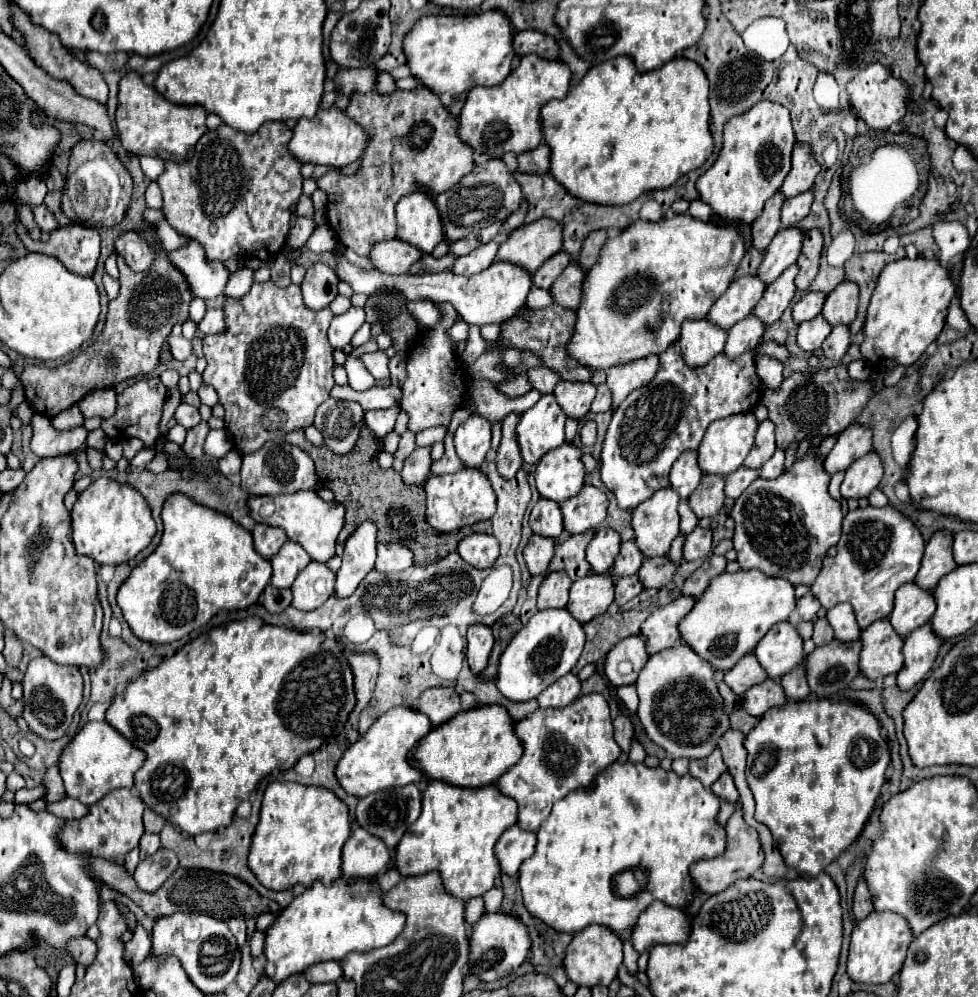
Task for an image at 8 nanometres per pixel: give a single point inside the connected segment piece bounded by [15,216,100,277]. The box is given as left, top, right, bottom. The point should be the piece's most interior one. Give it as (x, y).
(78, 247)

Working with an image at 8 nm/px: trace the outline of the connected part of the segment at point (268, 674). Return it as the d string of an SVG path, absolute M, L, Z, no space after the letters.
M248 617L242 621L234 621L226 627L216 627L203 633L186 643L172 657L164 659L158 667L146 669L138 679L128 683L128 687L122 695L114 697L112 705L106 711L106 721L112 727L116 727L116 731L122 733L132 745L136 745L138 749L142 749L146 753L146 763L134 775L134 787L136 787L138 795L142 797L142 801L146 803L146 807L164 815L168 821L174 821L182 831L186 831L188 835L194 837L204 831L216 831L220 827L230 825L232 817L236 813L236 807L248 799L248 795L254 791L256 783L262 777L270 775L282 763L286 763L286 767L292 767L300 757L318 751L320 745L324 745L324 743L328 743L328 739L336 737L344 729L354 705L356 705L354 675L352 675L350 663L348 663L342 647L338 645L338 641L334 637L328 637L322 631L294 631L294 629L286 629L286 627L278 627L278 625L268 625L260 617Z

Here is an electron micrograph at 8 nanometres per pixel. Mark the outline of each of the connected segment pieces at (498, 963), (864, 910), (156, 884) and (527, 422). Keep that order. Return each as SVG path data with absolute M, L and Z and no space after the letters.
M492 913L484 915L470 935L470 971L476 973L482 981L494 981L504 975L514 973L528 957L530 951L530 935L524 923L520 923L518 917L506 915L506 913Z
M860 879L858 887L854 891L854 917L856 917L856 921L860 921L866 915L870 915L872 911L874 911L874 905L872 905L872 897L868 891L868 883L864 879Z
M158 849L154 855L140 859L134 871L134 879L142 891L154 893L176 871L178 859L170 849Z
M544 395L532 409L520 415L516 427L524 463L538 463L544 453L562 445L566 415L554 395Z

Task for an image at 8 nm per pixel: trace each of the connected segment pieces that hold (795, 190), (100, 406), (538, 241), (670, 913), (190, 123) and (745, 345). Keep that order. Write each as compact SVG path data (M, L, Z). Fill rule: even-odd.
M796 143L792 151L792 169L782 185L782 193L786 197L794 197L814 187L814 177L820 171L820 163L816 161L810 145Z
M98 389L88 393L80 403L78 403L80 411L84 417L110 417L116 409L116 391L114 389Z
M546 217L522 225L500 245L496 261L510 261L534 273L544 261L562 249L562 231L560 223Z
M656 903L656 905L650 905L638 917L638 925L634 927L634 933L632 933L632 945L642 955L642 953L648 953L658 943L682 943L682 941L688 941L690 931L692 931L692 919L682 909L672 909L670 905Z
M128 71L120 81L116 127L120 143L134 155L150 155L166 159L168 153L184 157L190 147L206 133L206 109L200 105L176 105L146 85L136 71Z
M748 315L744 321L738 321L730 331L728 331L728 341L724 347L724 353L728 357L738 357L740 353L754 349L762 335L764 335L764 327L762 321L756 315Z

